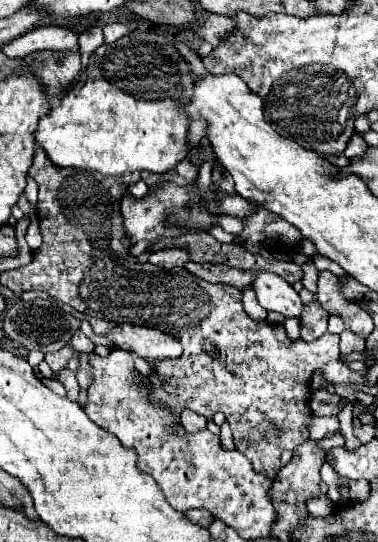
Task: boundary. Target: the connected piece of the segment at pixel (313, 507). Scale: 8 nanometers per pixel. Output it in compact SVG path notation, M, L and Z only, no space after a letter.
M320 494L308 502L308 512L316 518L328 518L334 514L334 504L326 498L326 494Z

